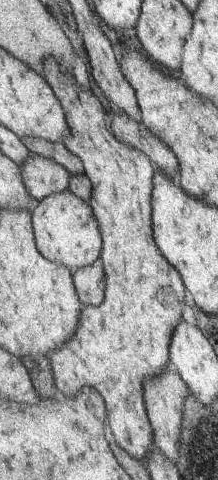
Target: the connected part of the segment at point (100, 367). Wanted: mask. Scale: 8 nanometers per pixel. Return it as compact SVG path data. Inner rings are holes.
M47 58L43 66L43 77L49 82L57 99L61 101L64 108L65 116L68 122L68 126L71 132L70 137L63 140L67 148L73 151L84 162L84 172L91 179L92 182L92 199L90 205L96 214L97 220L100 222L100 231L103 235L103 249L101 253L101 260L104 262L104 271L106 272L106 297L101 306L89 305L82 310L82 316L80 318L80 325L78 326L75 336L65 345L63 349L57 349L56 353L53 353L50 358L50 366L52 368L53 376L55 378L55 384L59 395L65 397L76 397L83 388L92 386L96 388L106 400L106 407L108 410L108 424L114 432L116 441L119 446L122 446L126 451L134 456L136 459L145 462L151 453L151 450L155 447L154 444L154 430L152 422L148 417L148 410L146 400L144 397L144 382L147 378L162 373L166 366L170 362L170 344L172 341L172 334L174 328L178 325L178 322L182 319L183 306L185 306L185 283L181 273L177 270L173 263L169 262L168 258L161 252L160 246L156 243L154 237L154 230L152 227L152 192L154 189L154 178L156 176L156 168L154 162L149 158L148 154L138 150L137 147L131 146L129 143L123 142L116 138L116 135L109 130L107 126L107 112L105 112L105 106L101 104L101 100L95 96L95 92L91 90L83 90L83 86L79 82L72 80L69 71L62 67L62 64L55 60L55 58Z

